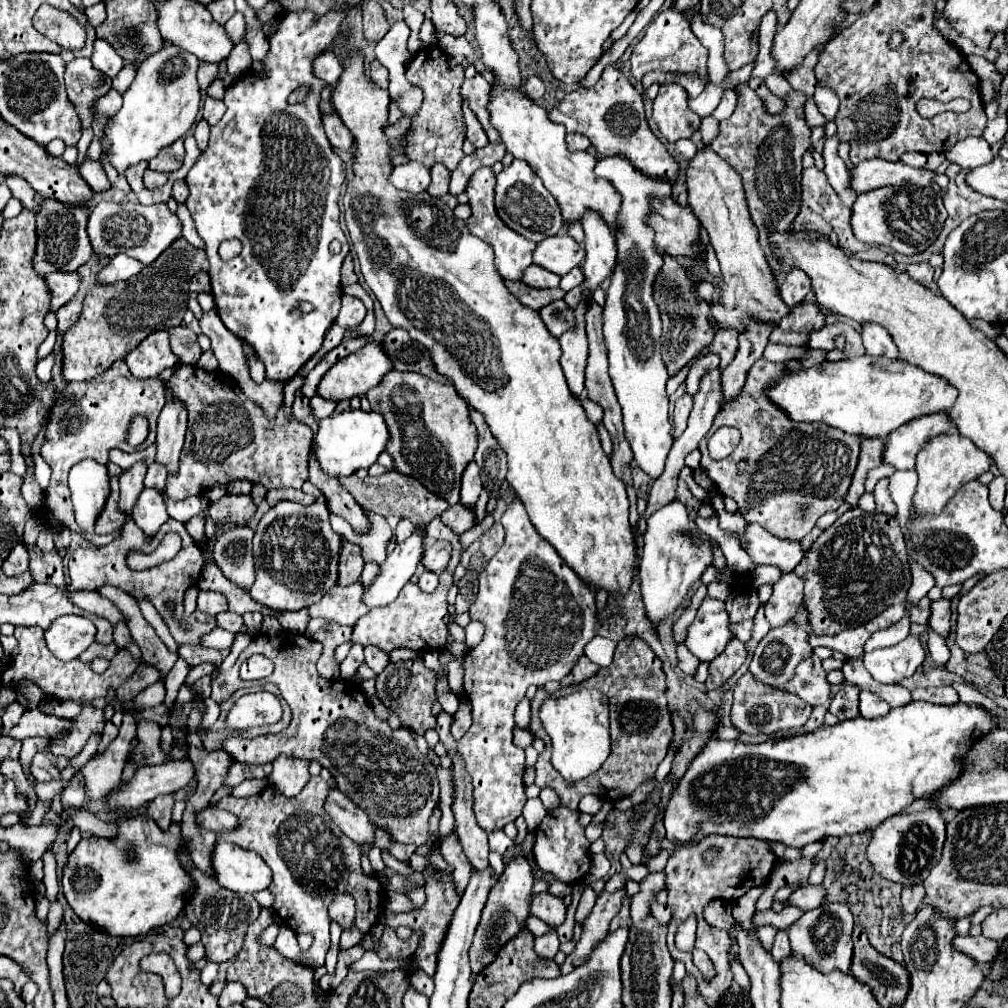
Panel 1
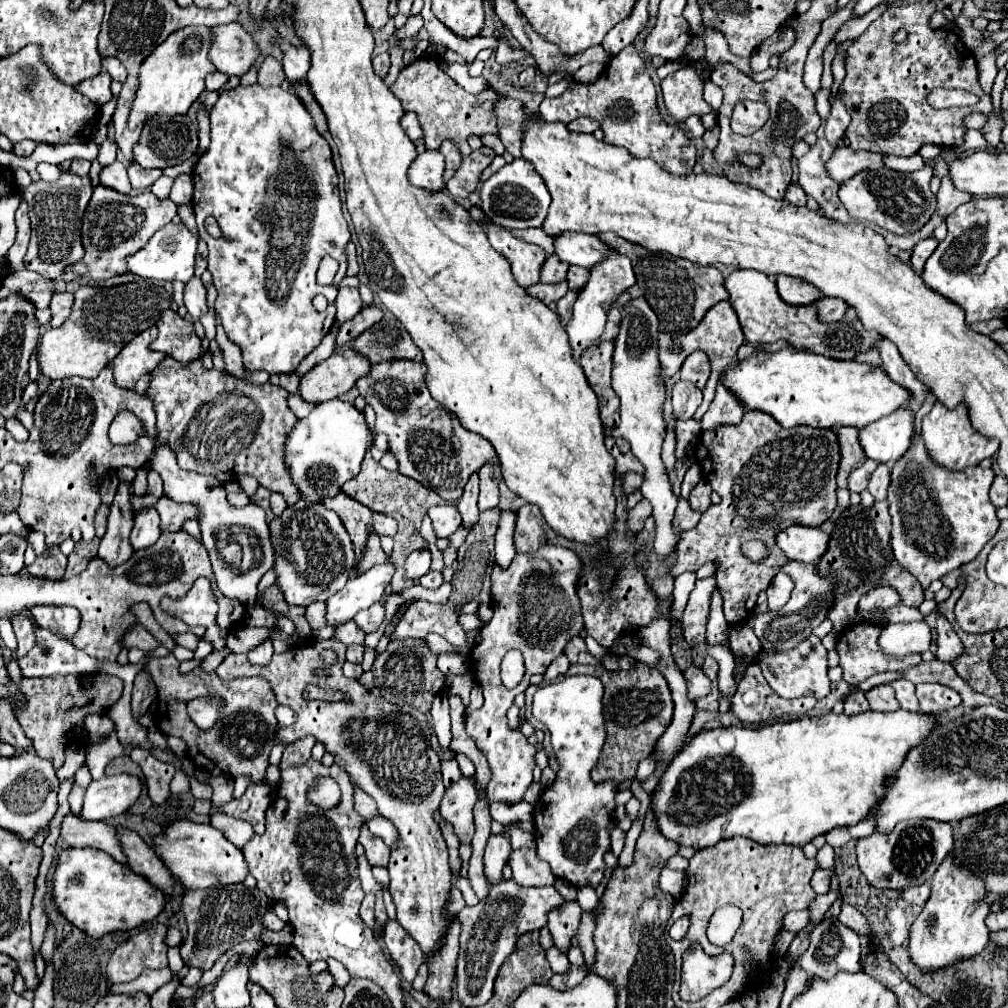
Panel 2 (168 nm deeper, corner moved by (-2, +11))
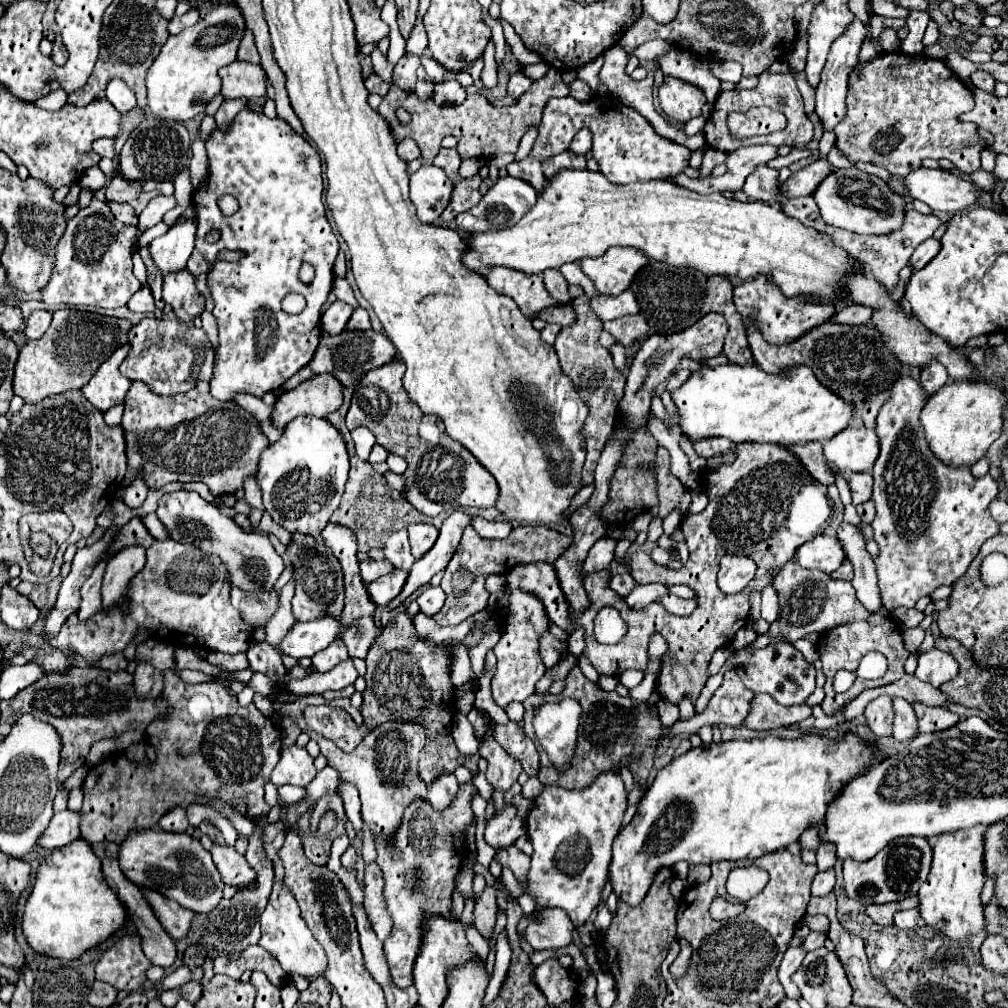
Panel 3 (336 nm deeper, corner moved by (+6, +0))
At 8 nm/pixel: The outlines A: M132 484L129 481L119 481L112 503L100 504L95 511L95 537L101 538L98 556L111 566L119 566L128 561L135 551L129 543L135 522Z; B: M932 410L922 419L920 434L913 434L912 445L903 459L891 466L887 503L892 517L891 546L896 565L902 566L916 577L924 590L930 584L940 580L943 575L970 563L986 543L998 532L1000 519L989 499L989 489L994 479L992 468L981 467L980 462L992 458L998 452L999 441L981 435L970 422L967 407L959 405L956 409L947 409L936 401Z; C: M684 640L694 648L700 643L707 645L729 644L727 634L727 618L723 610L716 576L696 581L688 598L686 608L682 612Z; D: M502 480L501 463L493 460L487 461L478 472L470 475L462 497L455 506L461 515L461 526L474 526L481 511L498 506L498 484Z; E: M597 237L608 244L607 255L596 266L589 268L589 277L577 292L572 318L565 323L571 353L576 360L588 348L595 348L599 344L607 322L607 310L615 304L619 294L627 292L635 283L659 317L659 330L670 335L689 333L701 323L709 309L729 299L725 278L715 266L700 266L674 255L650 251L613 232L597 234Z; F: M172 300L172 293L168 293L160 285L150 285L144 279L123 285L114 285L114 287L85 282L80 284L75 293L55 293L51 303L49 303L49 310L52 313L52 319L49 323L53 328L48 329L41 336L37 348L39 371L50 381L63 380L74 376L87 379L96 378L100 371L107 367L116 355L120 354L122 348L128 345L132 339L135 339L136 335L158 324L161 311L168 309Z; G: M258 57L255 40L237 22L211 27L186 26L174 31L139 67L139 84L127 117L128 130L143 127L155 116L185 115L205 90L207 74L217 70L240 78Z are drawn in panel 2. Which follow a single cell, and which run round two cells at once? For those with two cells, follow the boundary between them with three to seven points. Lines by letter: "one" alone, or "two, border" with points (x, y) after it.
A: two, border (109, 505), (105, 531), (101, 538)
B: two, border (919, 434), (929, 458), (935, 464), (954, 470), (962, 470), (967, 466), (977, 465)
C: two, border (717, 586), (710, 593), (705, 632), (706, 643)
D: two, border (478, 472), (477, 507), (480, 511)
E: two, border (609, 246), (611, 245), (629, 258), (635, 282)
F: two, border (73, 293), (70, 314), (58, 326), (53, 328)
G: two, border (210, 27), (210, 46), (207, 50), (207, 57), (217, 69)

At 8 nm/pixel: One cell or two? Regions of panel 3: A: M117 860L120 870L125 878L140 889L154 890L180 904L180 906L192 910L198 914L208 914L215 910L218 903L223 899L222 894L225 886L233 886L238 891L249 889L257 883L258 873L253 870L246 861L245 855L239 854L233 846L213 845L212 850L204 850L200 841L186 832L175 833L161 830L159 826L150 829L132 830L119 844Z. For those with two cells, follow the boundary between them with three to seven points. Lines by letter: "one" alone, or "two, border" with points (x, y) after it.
A: two, border (210, 852), (210, 857), (216, 871), (225, 885)

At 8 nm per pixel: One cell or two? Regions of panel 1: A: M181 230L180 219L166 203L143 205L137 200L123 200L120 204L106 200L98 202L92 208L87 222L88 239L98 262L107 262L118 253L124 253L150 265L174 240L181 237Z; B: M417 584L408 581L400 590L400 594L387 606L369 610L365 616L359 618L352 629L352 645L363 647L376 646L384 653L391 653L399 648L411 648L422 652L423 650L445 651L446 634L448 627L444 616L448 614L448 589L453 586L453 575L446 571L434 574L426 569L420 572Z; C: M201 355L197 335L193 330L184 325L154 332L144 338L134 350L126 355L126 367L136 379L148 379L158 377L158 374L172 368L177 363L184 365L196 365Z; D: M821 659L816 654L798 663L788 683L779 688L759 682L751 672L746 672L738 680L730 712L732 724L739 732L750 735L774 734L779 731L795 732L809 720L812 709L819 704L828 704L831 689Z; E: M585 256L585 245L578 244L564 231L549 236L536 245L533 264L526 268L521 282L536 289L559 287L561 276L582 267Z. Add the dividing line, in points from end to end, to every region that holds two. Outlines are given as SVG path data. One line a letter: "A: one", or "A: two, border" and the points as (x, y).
A: one
B: two, border (439, 575), (436, 588), (432, 592), (423, 592), (417, 587), (417, 584)
C: two, border (167, 329), (169, 348), (179, 361)
D: two, border (777, 688), (784, 692), (793, 693), (812, 707)
E: two, border (533, 263), (541, 265), (560, 276)

